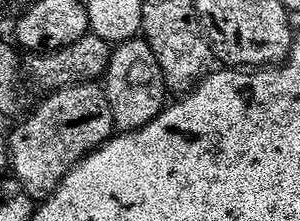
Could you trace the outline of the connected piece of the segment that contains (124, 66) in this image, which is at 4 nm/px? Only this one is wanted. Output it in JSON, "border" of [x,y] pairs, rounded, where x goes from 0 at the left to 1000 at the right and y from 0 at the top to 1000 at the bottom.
{"border":[[[487,172],[433,176],[430,190],[393,199],[380,217],[350,344],[350,407],[377,475],[383,570],[410,602],[470,588],[560,480],[557,371],[530,267]]]}

